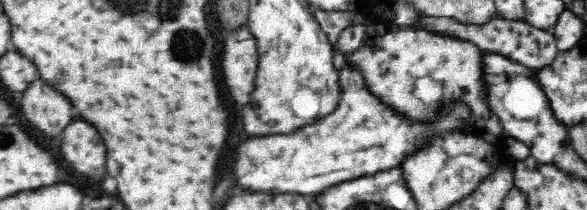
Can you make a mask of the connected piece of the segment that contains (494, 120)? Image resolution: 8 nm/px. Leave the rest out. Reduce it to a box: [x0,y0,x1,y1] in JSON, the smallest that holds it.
[345,24,504,144]

